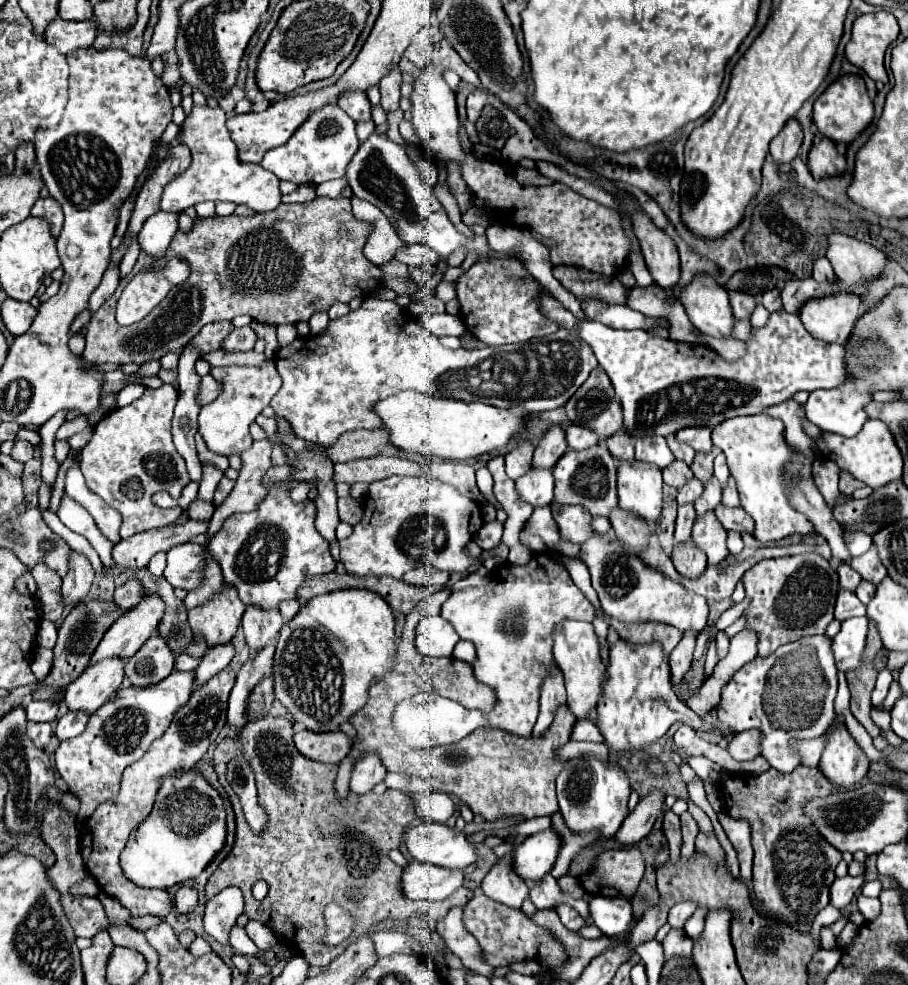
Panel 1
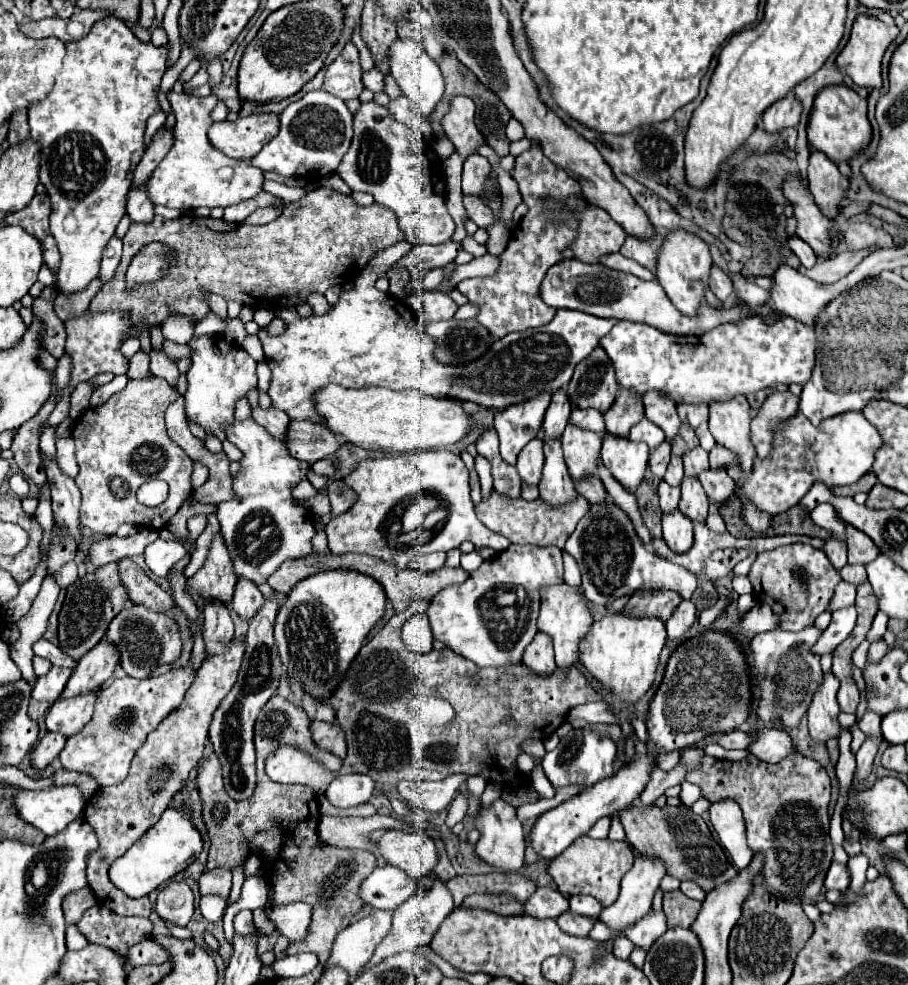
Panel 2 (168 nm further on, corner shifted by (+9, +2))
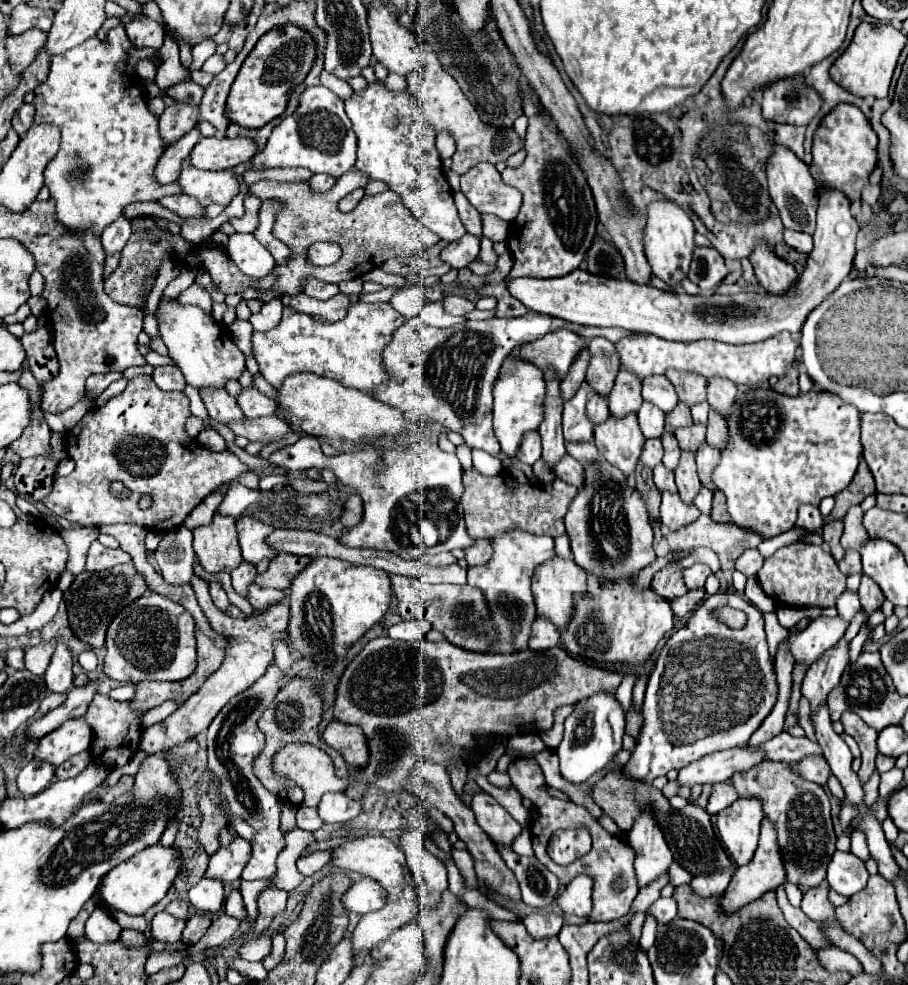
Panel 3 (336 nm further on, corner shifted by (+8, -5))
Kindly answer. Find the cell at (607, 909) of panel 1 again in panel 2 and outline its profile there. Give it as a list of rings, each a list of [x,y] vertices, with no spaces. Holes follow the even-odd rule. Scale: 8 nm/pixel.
[[[570,896],[570,910],[582,916],[588,916],[592,920],[598,920],[604,906],[592,896]]]

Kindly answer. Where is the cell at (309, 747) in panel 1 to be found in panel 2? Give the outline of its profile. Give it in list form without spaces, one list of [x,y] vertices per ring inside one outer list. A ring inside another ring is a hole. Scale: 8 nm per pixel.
[[[314,720],[310,726],[312,732],[312,740],[318,748],[332,752],[340,758],[346,756],[346,740],[344,740],[344,732],[338,724],[328,724],[328,722],[318,722]]]

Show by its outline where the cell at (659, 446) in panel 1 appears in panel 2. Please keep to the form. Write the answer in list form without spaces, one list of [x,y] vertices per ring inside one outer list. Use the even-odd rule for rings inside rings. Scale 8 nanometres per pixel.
[[[644,418],[630,430],[628,438],[634,442],[646,442],[650,450],[656,450],[664,442],[664,432],[660,432],[660,428],[656,428],[650,420]]]

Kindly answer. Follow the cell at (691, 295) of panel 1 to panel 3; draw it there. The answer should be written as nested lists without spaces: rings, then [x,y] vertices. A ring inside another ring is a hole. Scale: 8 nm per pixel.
[[[657,199],[647,205],[647,225],[643,229],[643,245],[645,257],[653,269],[653,275],[673,285],[679,291],[679,281],[683,281],[689,273],[689,263],[693,257],[693,235],[695,227],[689,215],[669,199]]]

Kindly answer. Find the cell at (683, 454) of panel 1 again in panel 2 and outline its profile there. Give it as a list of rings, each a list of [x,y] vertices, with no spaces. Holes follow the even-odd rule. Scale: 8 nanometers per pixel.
[[[644,396],[646,418],[664,430],[666,440],[672,444],[680,432],[680,420],[676,414],[676,404],[668,404],[668,400],[660,400],[660,396]]]

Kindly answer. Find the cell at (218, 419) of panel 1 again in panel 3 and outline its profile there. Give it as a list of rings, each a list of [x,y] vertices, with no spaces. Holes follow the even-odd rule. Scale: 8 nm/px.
[[[159,299],[155,319],[159,325],[159,337],[169,349],[169,357],[183,371],[185,381],[197,389],[201,387],[225,387],[227,379],[239,379],[245,369],[245,355],[237,349],[227,329],[213,319],[211,313],[201,311],[195,305],[181,305],[177,299]]]

